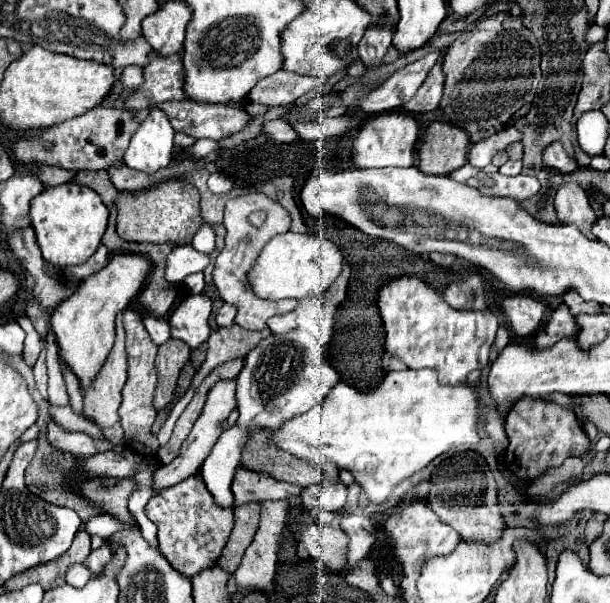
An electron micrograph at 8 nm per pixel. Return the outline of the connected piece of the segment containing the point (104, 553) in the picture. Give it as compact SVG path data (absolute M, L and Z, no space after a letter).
M105 541L99 549L91 551L91 555L89 555L89 559L85 561L85 565L87 565L87 569L91 571L91 577L99 577L109 561L111 561L111 549L109 549L109 543Z

